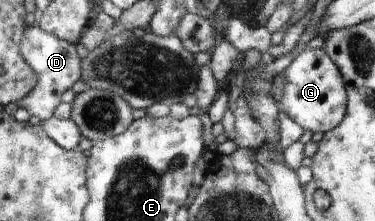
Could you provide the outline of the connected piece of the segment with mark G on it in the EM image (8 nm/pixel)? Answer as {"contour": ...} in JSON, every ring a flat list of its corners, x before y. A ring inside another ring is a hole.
{"contour":[[309,49,300,51,290,67,283,71,285,83,283,96,278,102,279,109,291,120,295,121,303,130,309,132,323,132,324,134,336,128,345,118,345,82,338,72,335,62,323,49]]}

